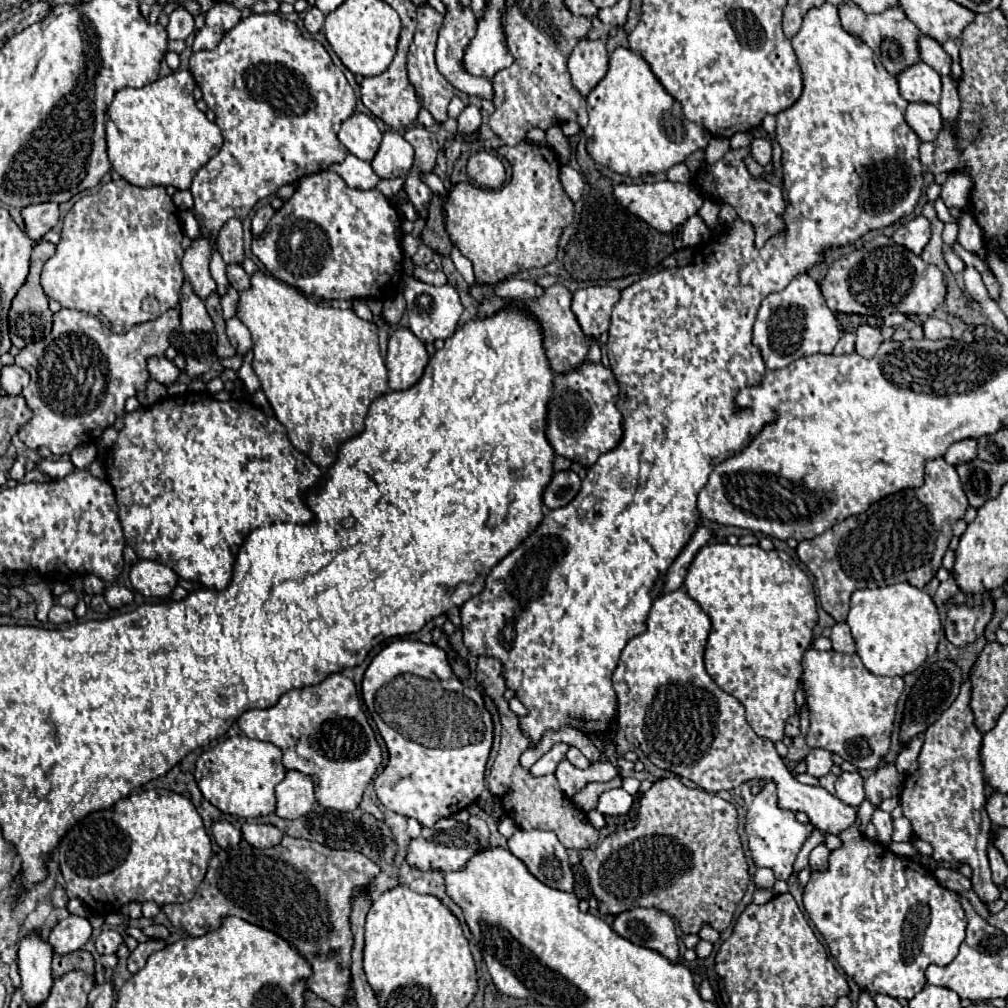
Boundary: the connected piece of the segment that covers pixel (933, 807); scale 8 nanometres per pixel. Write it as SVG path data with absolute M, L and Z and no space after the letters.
M971 684L961 686L957 700L941 718L925 730L925 744L919 754L919 770L907 776L907 786L901 792L903 816L911 822L917 838L933 846L933 858L943 862L961 862L973 868L973 890L987 904L999 898L999 888L993 886L987 862L987 842L991 832L989 816L985 814L985 776L981 764L983 736L973 724L969 710Z

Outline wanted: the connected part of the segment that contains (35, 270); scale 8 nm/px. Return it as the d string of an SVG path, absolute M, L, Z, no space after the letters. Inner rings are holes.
M41 240L35 244L31 252L31 268L25 286L17 292L11 312L9 312L9 326L17 330L17 336L23 338L27 344L39 342L47 332L51 332L51 316L47 296L39 284L39 274L47 258L55 254L55 246L51 242Z

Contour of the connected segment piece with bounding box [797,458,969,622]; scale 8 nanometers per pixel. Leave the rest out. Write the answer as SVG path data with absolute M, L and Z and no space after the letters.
M935 458L925 464L925 484L921 488L891 494L875 502L873 508L869 508L867 512L835 524L825 534L819 534L813 540L799 542L797 556L803 564L807 564L809 572L815 576L823 610L831 614L837 622L845 622L849 614L851 594L859 588L881 588L897 582L907 582L915 588L925 588L941 568L941 560L949 548L949 540L953 538L951 526L965 516L967 506L969 504L955 468L949 466L943 458Z

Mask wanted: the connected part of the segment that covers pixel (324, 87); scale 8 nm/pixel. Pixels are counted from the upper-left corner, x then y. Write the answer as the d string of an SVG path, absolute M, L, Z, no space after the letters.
M251 14L251 16L243 18L237 26L233 26L233 28L223 36L223 40L219 42L217 48L207 50L207 52L203 52L203 54L197 54L197 52L195 52L195 54L191 56L191 74L193 74L195 82L199 84L199 88L201 88L201 92L203 92L203 100L205 100L207 106L215 112L215 116L217 116L215 122L217 122L217 126L221 128L221 134L223 134L223 138L225 138L225 142L223 142L219 154L213 156L213 158L197 172L197 176L193 178L193 184L191 184L191 194L193 194L193 198L195 198L195 208L193 208L193 210L195 210L195 216L197 216L197 220L199 220L207 230L211 230L213 238L215 238L215 234L219 232L219 228L221 228L229 218L245 218L245 216L251 212L251 208L253 208L261 198L275 194L283 184L291 184L291 182L297 182L297 180L301 180L301 178L305 178L305 176L311 176L311 174L315 174L315 172L327 170L331 164L341 164L341 162L347 158L349 150L339 142L337 132L339 132L343 120L347 120L349 116L355 114L355 104L357 104L355 92L353 92L353 88L349 86L349 82L347 82L347 78L343 76L343 72L333 64L333 60L331 60L331 56L327 54L327 50L325 50L317 40L313 40L313 38L303 38L303 34L301 34L301 30L297 28L295 22L291 22L291 20L287 20L287 18L281 18L279 14Z

